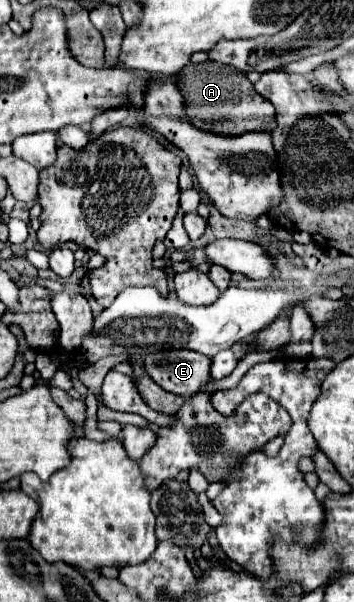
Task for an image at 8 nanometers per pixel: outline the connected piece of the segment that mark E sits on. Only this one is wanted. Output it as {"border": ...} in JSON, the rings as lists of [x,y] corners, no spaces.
{"border":[[[161,349],[145,357],[145,371],[163,389],[191,397],[211,375],[211,359],[189,349]]]}

